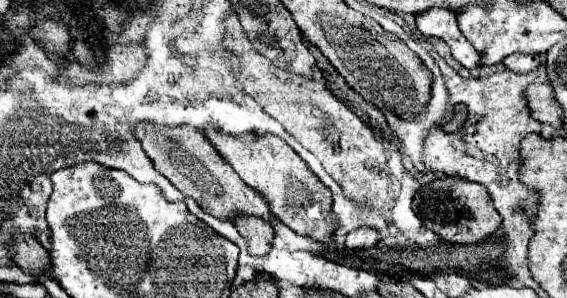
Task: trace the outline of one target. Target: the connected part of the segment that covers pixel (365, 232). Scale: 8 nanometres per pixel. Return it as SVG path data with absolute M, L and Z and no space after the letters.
M359 227L345 237L345 247L347 249L367 249L367 247L377 245L379 241L381 241L381 233L377 229Z

